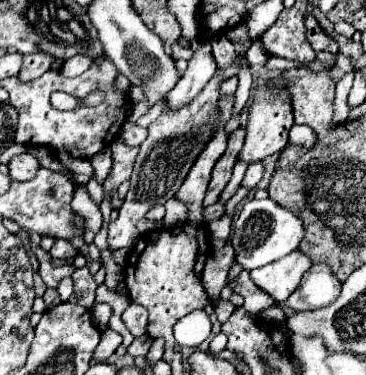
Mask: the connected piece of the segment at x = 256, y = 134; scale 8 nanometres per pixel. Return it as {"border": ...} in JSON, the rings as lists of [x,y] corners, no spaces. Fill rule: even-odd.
{"border":[[[269,85],[269,87],[261,87],[255,95],[255,103],[251,107],[251,115],[247,121],[247,137],[245,137],[245,145],[237,157],[237,161],[243,163],[255,163],[261,161],[269,155],[279,153],[289,141],[289,129],[293,125],[293,111],[291,111],[291,103],[287,101],[287,93]]]}

